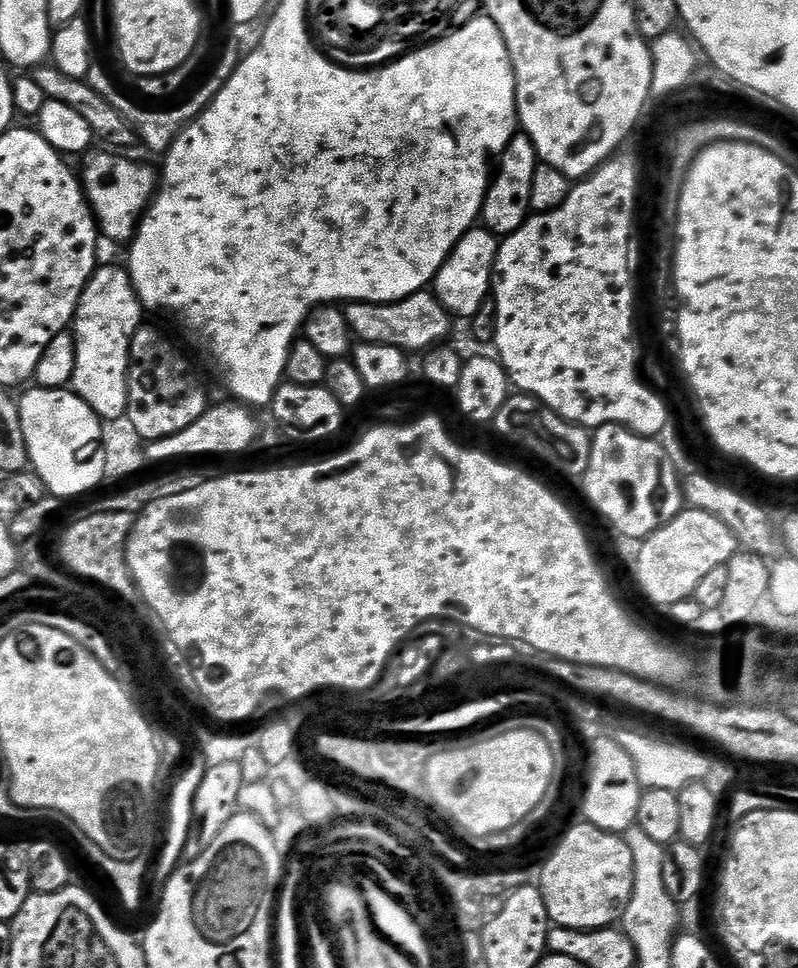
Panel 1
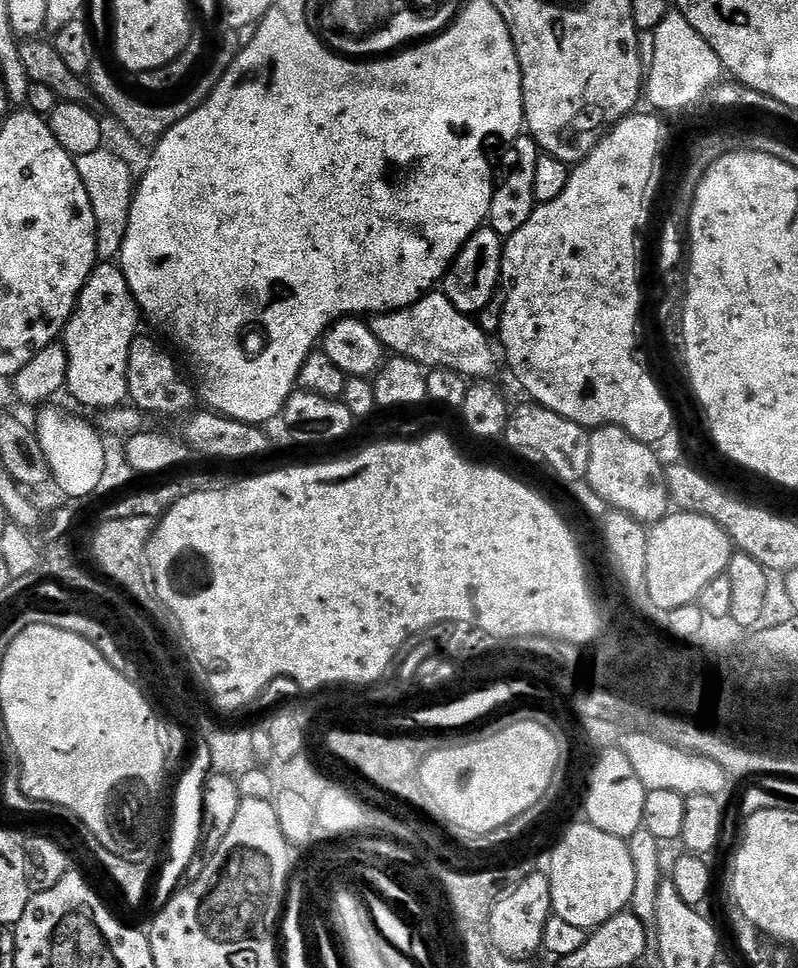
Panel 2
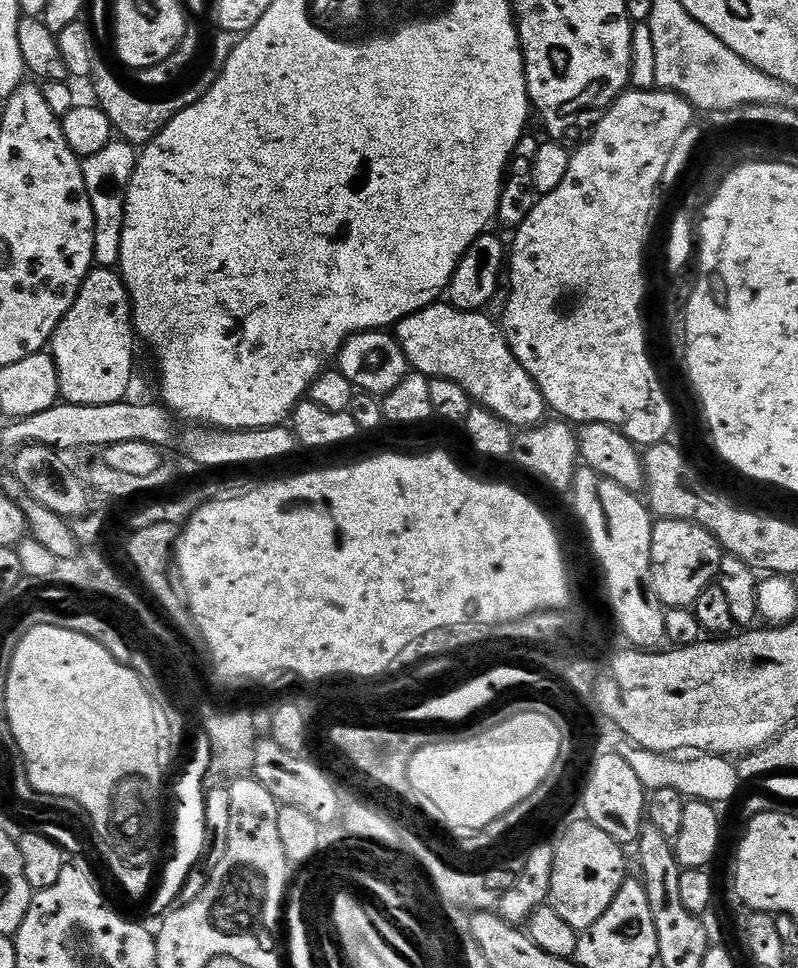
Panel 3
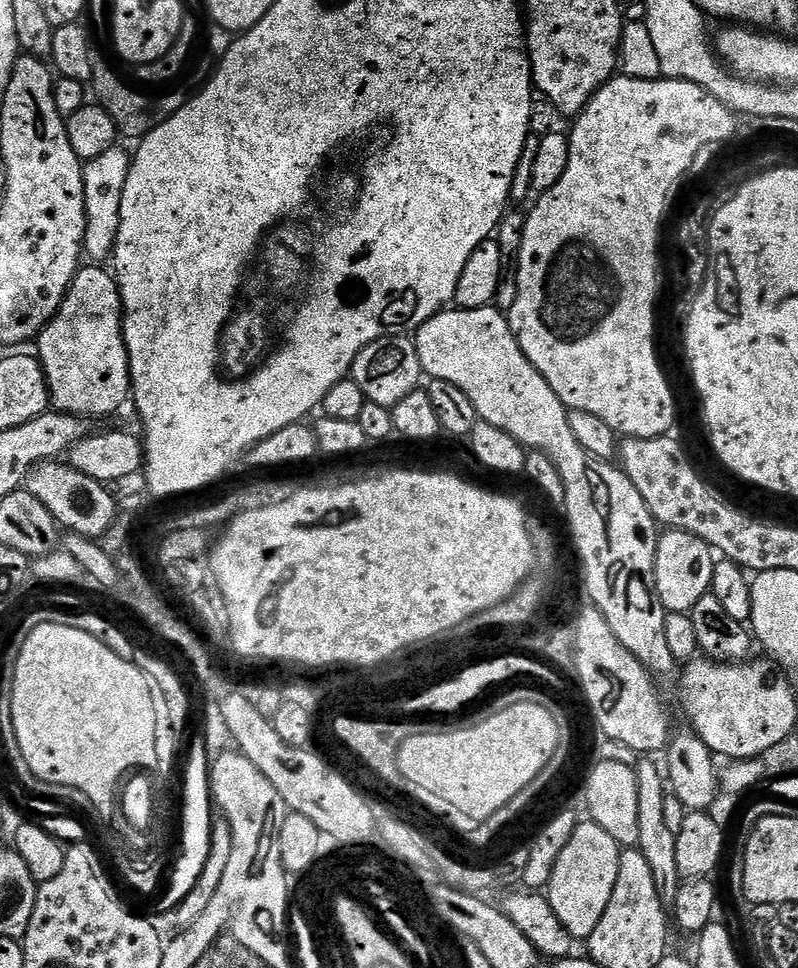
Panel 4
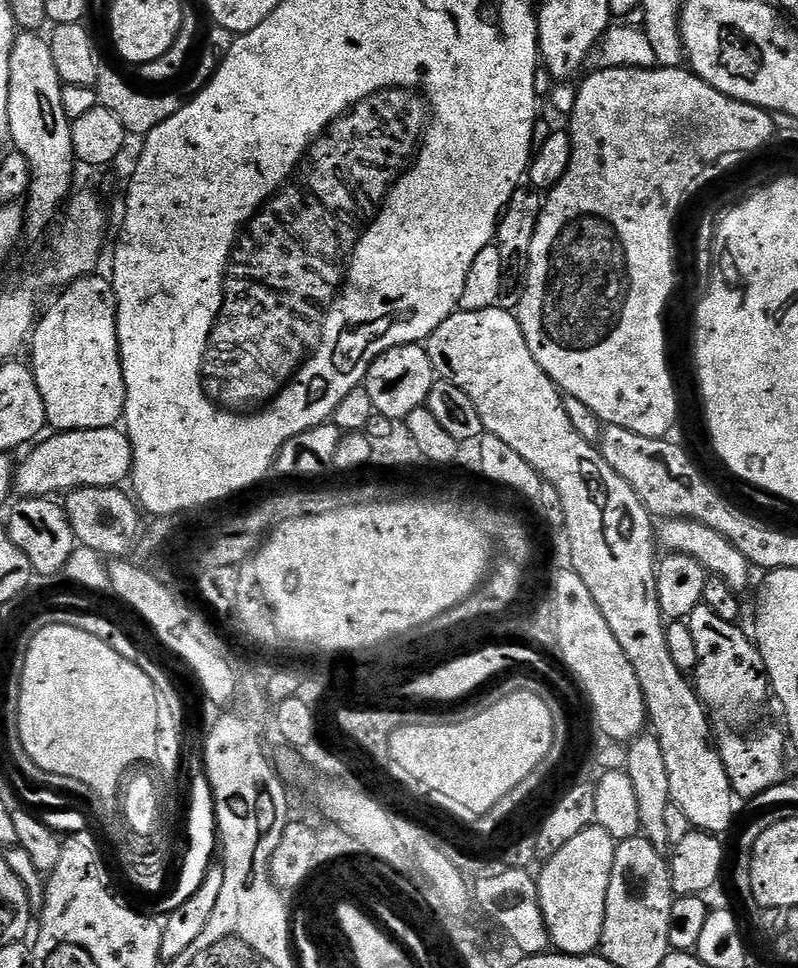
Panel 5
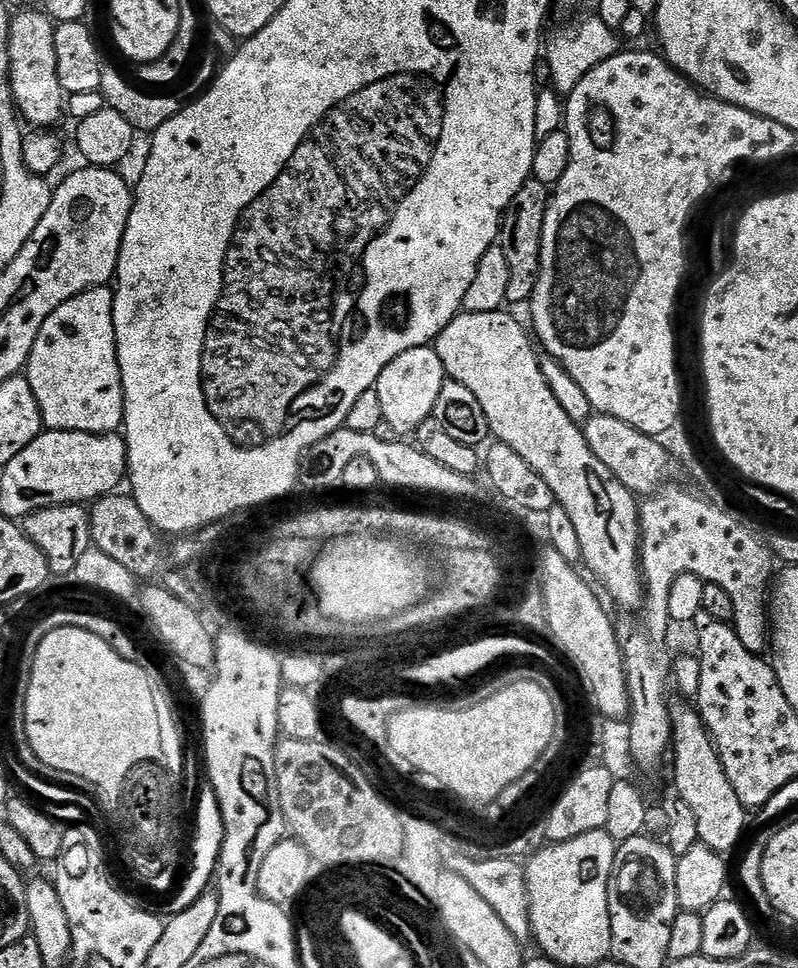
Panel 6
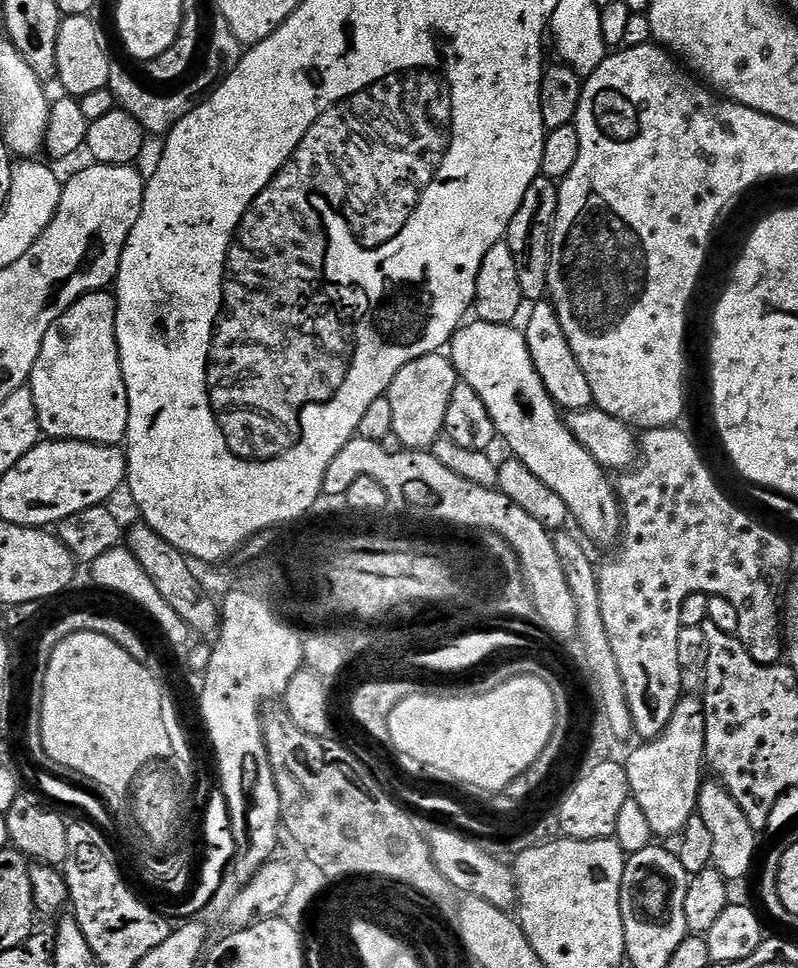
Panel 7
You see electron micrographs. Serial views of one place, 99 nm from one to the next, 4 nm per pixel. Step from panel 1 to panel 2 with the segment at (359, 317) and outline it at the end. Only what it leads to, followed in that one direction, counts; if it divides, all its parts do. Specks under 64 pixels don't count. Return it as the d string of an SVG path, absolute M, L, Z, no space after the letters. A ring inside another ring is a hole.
M433 290L417 304L399 308L396 312L373 315L370 327L374 338L378 338L391 355L410 358L425 370L449 368L472 382L487 381L496 372L498 352L493 341L476 325L469 313L459 312L443 291Z

